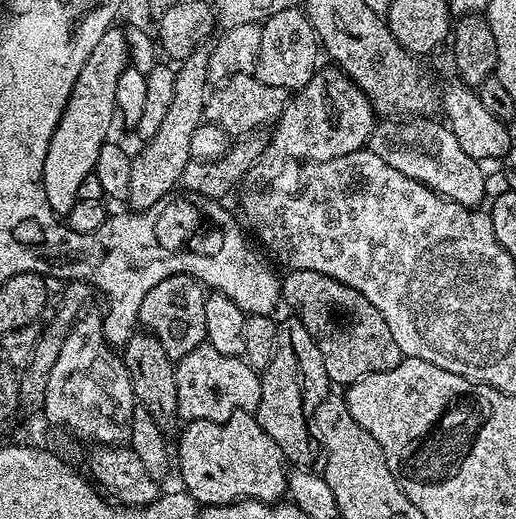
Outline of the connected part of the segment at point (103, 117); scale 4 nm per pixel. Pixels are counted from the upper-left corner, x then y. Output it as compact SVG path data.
M112 24L93 47L93 52L89 52L89 60L81 64L73 92L69 92L61 120L49 140L49 152L45 152L45 200L49 200L49 208L57 215L66 216L70 212L73 204L79 201L81 180L95 169L98 153L108 141L111 121L117 118L117 82L128 65L126 36L118 25Z

